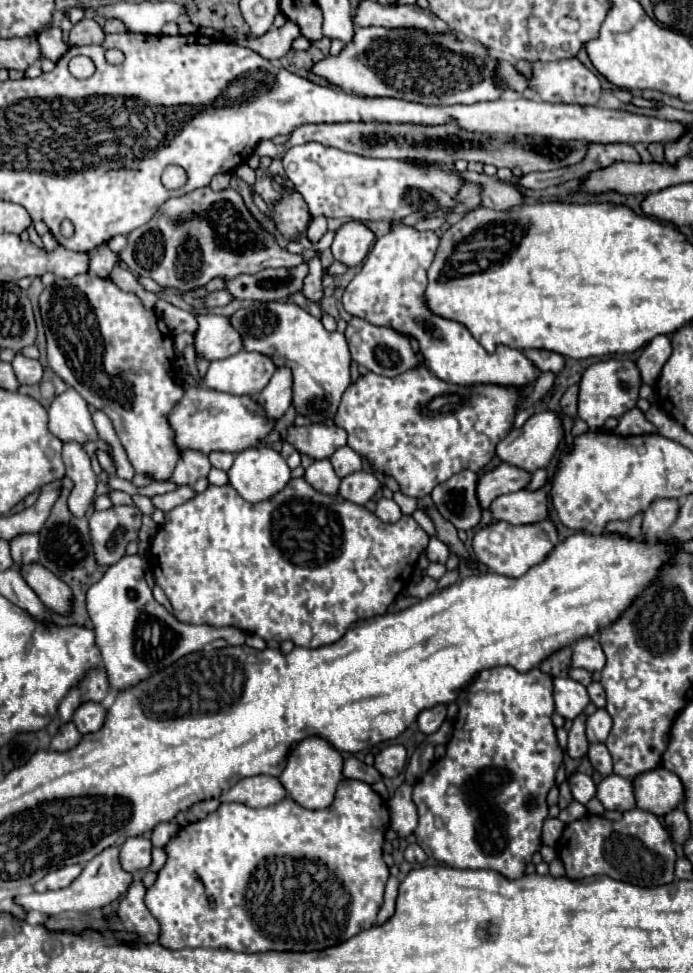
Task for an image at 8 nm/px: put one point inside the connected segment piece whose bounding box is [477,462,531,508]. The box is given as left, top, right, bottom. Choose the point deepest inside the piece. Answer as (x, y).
(505, 478)

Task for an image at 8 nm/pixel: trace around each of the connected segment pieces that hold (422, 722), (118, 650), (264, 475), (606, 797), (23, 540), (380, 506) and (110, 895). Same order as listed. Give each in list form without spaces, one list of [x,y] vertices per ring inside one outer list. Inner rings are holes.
[[[443,704],[433,706],[433,708],[429,708],[429,710],[423,710],[423,712],[419,714],[419,718],[417,718],[419,730],[421,730],[423,734],[433,734],[433,732],[437,732],[439,726],[443,724],[445,716],[447,716],[447,708],[445,708]]]
[[[123,556],[87,590],[87,612],[95,626],[97,648],[101,652],[109,686],[115,692],[135,686],[135,682],[143,682],[143,678],[151,678],[151,674],[157,674],[179,658],[201,650],[217,638],[223,638],[229,644],[245,644],[247,638],[239,628],[211,628],[205,624],[191,626],[179,622],[153,598],[151,588],[143,580],[145,564],[147,560],[141,556]]]
[[[257,446],[235,454],[235,462],[227,474],[229,484],[247,502],[255,504],[283,490],[291,478],[291,468],[277,450]]]
[[[611,774],[605,776],[599,786],[597,786],[597,798],[607,810],[631,810],[635,808],[635,794],[633,794],[633,784],[631,780]]]
[[[19,534],[15,536],[11,542],[11,556],[15,560],[15,568],[19,570],[19,566],[23,562],[37,562],[39,560],[39,534]]]
[[[381,498],[377,502],[377,510],[375,514],[383,520],[383,522],[397,522],[401,518],[401,510],[397,506],[397,502],[393,498]]]
[[[111,846],[107,850],[103,850],[101,854],[97,854],[79,874],[79,878],[75,878],[75,882],[63,890],[47,890],[47,892],[31,892],[31,894],[17,894],[15,896],[15,904],[23,906],[25,912],[37,910],[45,916],[59,916],[63,912],[79,912],[79,914],[87,914],[91,910],[103,908],[109,902],[121,898],[125,894],[125,890],[129,888],[133,876],[127,874],[121,866],[119,866],[119,848]]]

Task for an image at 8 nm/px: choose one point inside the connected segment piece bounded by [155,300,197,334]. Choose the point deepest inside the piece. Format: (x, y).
(179, 321)

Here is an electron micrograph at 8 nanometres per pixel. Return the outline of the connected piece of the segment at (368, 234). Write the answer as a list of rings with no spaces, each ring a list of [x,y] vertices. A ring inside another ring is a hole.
[[[347,222],[345,226],[341,226],[337,230],[337,236],[331,244],[333,258],[337,262],[345,264],[347,268],[355,268],[367,256],[373,240],[375,240],[375,236],[365,224]]]

